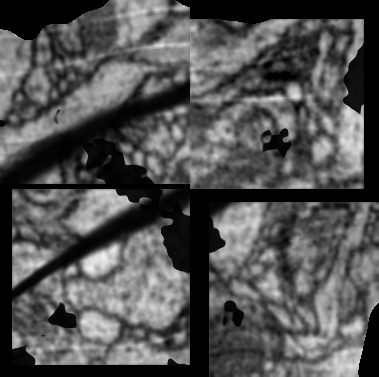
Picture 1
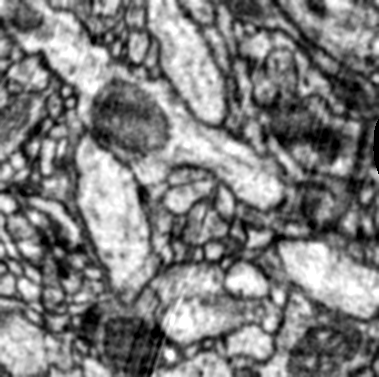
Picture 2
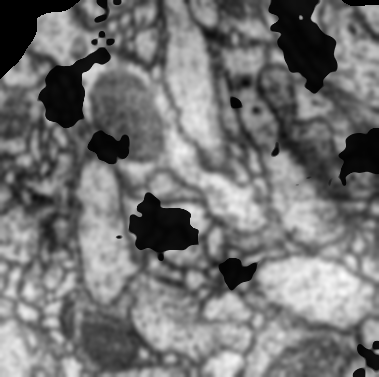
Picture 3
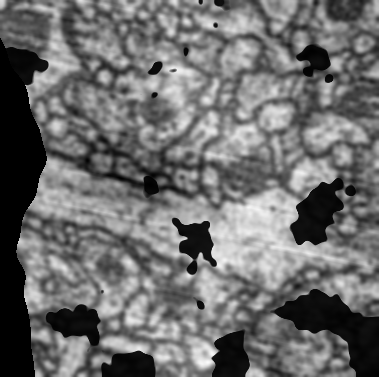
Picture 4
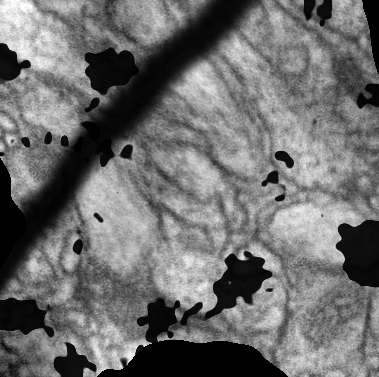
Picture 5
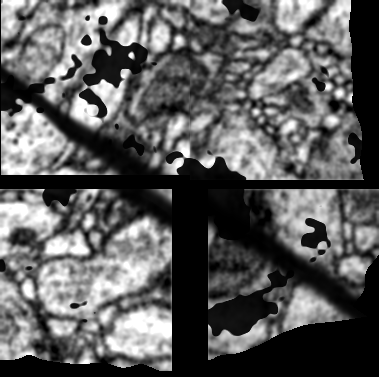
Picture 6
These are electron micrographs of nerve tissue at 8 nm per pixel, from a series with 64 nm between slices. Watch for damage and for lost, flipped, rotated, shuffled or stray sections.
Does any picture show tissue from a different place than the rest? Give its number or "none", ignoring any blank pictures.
4

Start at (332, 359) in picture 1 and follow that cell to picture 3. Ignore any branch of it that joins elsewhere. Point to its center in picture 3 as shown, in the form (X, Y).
(12, 351)

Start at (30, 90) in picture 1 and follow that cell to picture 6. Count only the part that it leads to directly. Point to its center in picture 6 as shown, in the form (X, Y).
(160, 31)

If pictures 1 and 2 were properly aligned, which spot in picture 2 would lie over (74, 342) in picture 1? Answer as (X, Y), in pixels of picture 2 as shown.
(278, 361)

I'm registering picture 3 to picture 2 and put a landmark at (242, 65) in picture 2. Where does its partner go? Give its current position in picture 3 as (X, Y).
(235, 83)

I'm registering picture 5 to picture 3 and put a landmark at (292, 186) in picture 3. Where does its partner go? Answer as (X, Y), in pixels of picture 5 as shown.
(286, 128)

